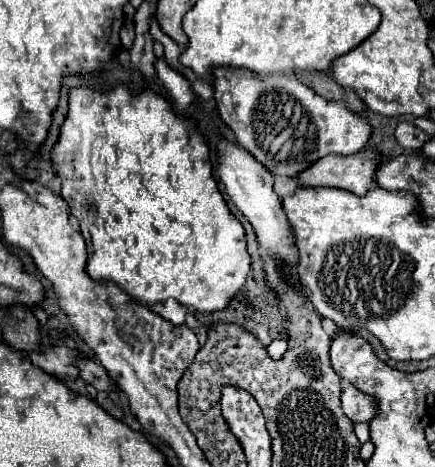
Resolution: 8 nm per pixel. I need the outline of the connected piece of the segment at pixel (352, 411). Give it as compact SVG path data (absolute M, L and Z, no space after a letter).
M348 385L342 391L342 409L350 421L372 421L372 417L378 413L376 407L376 399L362 393L354 385Z

